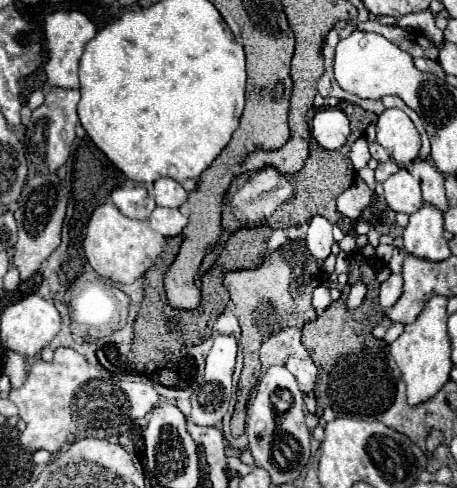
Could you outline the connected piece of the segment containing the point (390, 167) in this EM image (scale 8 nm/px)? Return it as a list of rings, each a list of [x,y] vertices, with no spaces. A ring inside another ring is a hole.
[[[394,161],[378,163],[378,167],[376,167],[376,181],[384,183],[384,181],[390,177],[390,173],[394,173],[394,169],[398,169],[398,165],[396,165]]]

